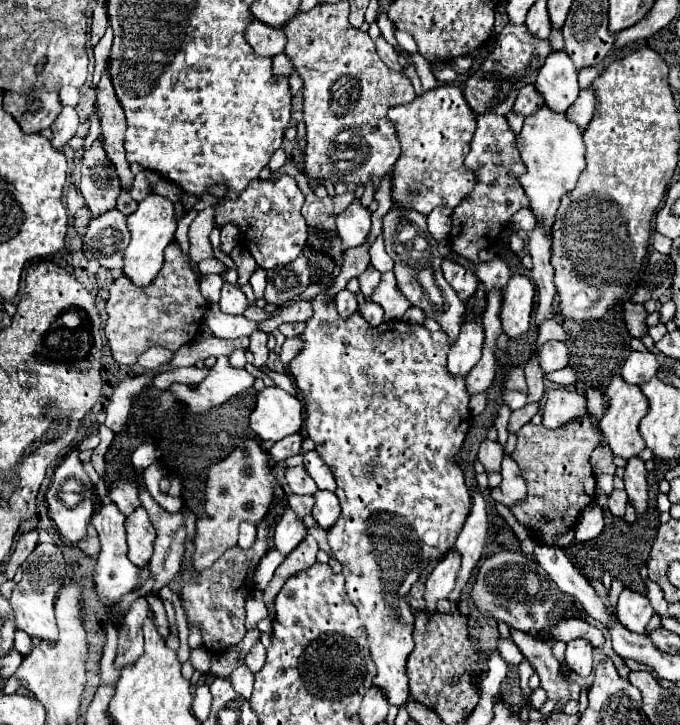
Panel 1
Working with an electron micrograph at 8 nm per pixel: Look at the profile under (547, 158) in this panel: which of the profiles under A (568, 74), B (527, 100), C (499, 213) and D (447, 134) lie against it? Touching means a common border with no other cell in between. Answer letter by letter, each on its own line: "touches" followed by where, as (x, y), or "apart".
A: touches (552, 109)
B: touches (534, 111)
C: touches (522, 174)
D: apart

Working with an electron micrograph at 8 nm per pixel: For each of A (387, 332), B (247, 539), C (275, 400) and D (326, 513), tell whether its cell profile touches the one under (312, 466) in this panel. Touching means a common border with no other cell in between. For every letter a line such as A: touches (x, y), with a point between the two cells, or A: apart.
A: touches (328, 468)
B: apart
C: apart
D: touches (326, 489)

